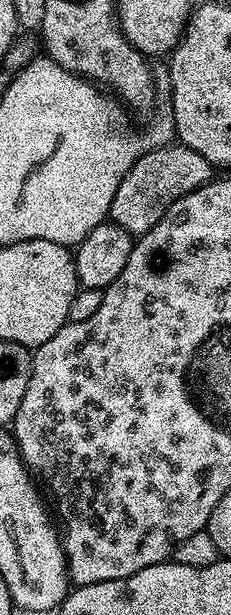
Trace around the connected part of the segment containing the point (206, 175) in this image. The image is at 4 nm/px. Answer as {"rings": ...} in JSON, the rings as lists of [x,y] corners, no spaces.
{"rings":[[[168,142],[161,148],[153,148],[141,158],[121,178],[121,186],[117,186],[117,194],[113,194],[110,223],[121,226],[132,238],[144,236],[169,210],[173,202],[177,202],[185,194],[210,184],[213,179],[213,166],[197,150],[189,150],[184,144]]]}

